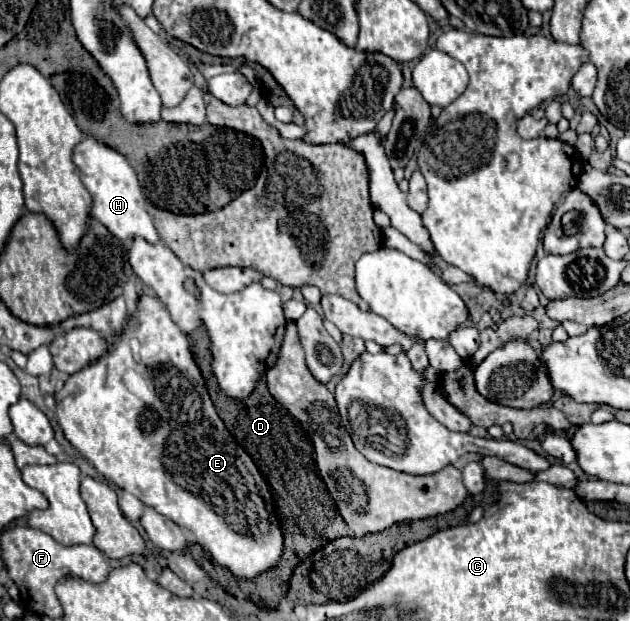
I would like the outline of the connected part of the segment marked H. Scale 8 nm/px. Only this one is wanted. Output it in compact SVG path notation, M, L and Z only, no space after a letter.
M85 136L73 150L73 162L81 172L81 182L93 198L93 218L99 220L119 242L131 242L135 236L145 238L149 244L159 242L159 234L151 216L145 210L145 194L137 180L135 170L125 156L113 148L99 144L95 138Z

